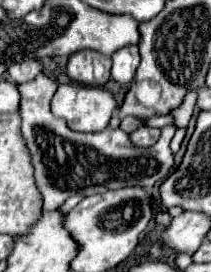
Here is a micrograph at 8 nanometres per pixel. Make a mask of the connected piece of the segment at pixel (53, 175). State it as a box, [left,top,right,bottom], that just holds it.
[19,74,175,210]

